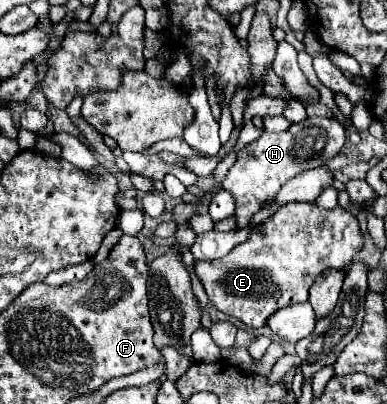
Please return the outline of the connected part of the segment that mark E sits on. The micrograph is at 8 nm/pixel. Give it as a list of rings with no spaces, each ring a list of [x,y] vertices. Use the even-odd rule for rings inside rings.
[[[291,202],[279,208],[277,214],[271,216],[269,220],[257,224],[251,230],[249,240],[235,246],[227,256],[217,260],[207,260],[207,262],[195,260],[195,274],[203,282],[205,292],[215,304],[215,308],[219,308],[231,318],[241,320],[249,328],[261,328],[265,326],[267,318],[279,308],[285,308],[297,302],[307,302],[309,288],[321,272],[331,268],[347,270],[353,256],[361,252],[363,244],[365,244],[365,236],[359,230],[357,218],[345,212],[341,206],[335,206],[333,210],[325,210],[307,202]]]

